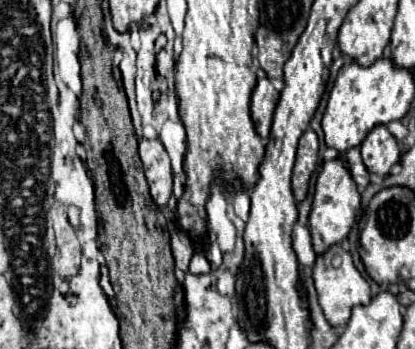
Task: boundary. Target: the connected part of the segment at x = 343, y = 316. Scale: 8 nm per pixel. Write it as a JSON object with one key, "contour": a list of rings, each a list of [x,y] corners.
{"contour":[[[333,246],[327,252],[317,256],[317,260],[313,264],[313,282],[315,282],[315,290],[319,296],[319,304],[325,312],[325,318],[329,320],[331,326],[335,326],[339,330],[347,324],[353,306],[369,304],[369,300],[371,300],[369,282],[359,274],[359,270],[353,264],[351,254],[347,250],[343,250],[341,246]]]}

